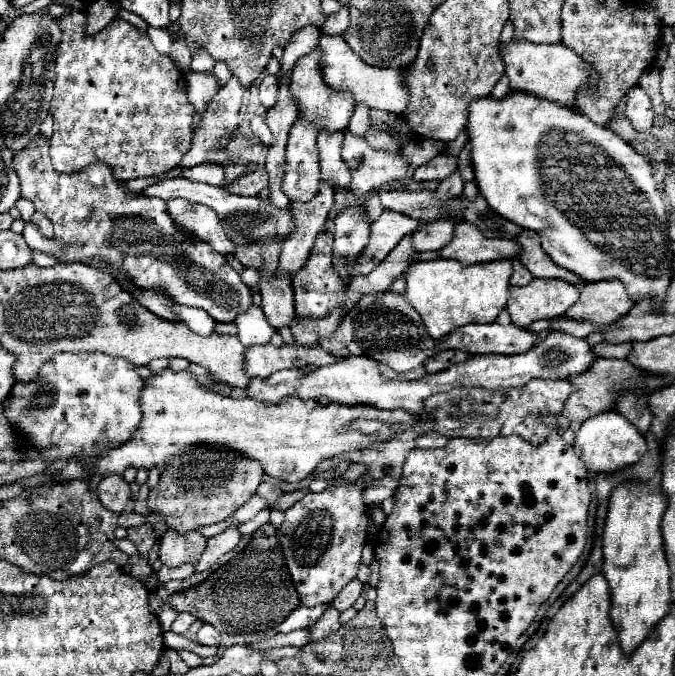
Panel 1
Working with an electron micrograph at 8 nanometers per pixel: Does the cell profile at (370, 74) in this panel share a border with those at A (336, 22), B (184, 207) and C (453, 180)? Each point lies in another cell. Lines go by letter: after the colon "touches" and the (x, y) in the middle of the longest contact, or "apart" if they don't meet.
A: touches (331, 34)
B: apart
C: apart

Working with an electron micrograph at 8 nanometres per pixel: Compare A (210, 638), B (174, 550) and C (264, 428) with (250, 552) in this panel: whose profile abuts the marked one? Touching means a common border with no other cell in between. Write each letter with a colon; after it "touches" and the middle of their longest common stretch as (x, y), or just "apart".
A: touches (212, 626)
B: apart
C: apart

